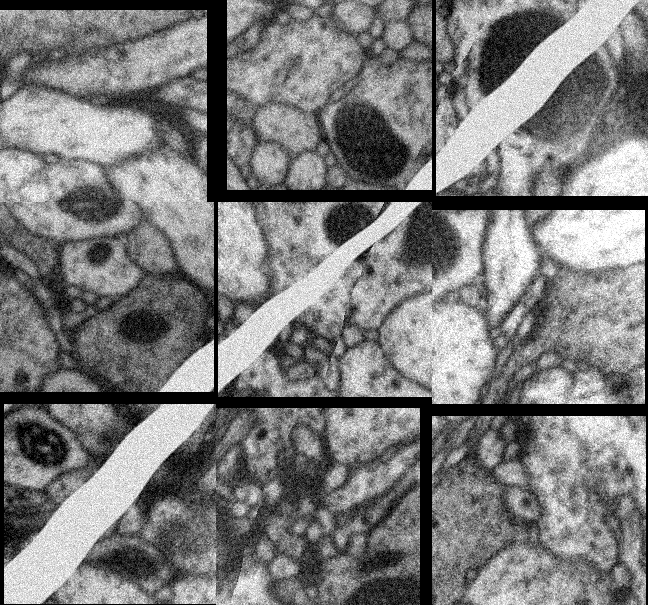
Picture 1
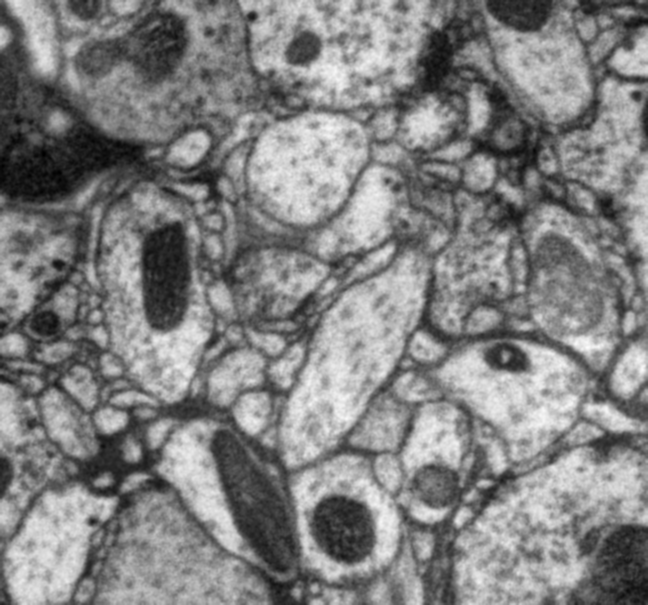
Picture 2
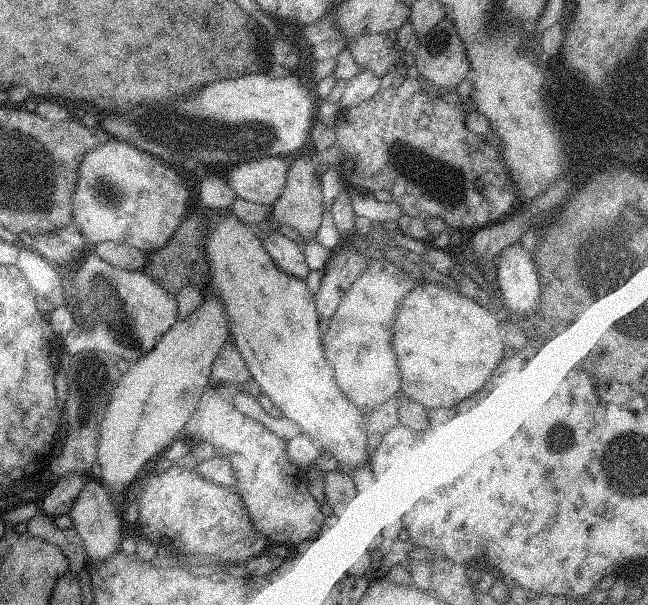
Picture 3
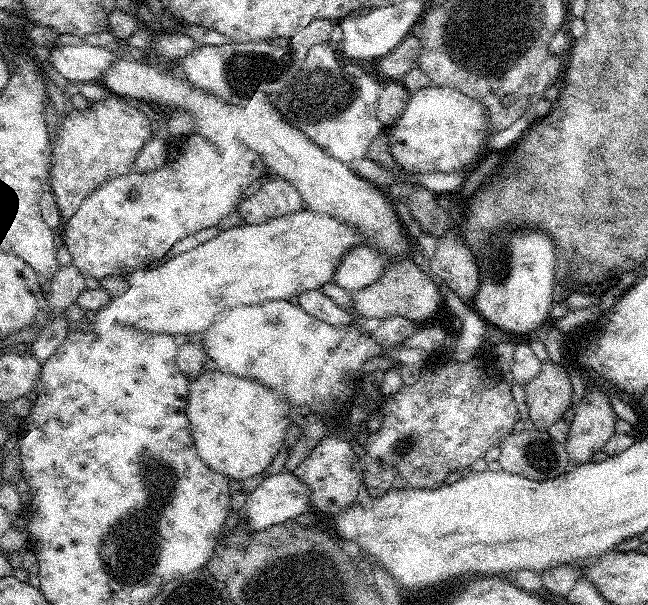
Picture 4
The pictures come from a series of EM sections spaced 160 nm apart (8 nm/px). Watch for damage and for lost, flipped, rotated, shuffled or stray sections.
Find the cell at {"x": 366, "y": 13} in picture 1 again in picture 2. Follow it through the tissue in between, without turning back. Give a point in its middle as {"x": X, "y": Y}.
{"x": 81, "y": 382}

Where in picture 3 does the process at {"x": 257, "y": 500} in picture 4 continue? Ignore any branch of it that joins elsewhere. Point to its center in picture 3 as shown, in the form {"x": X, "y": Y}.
{"x": 518, "y": 279}

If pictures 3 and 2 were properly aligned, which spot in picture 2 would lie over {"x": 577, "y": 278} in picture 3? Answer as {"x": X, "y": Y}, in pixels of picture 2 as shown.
{"x": 178, "y": 87}

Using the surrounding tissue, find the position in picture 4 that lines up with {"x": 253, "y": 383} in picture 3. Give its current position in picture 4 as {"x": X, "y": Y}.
{"x": 247, "y": 219}

